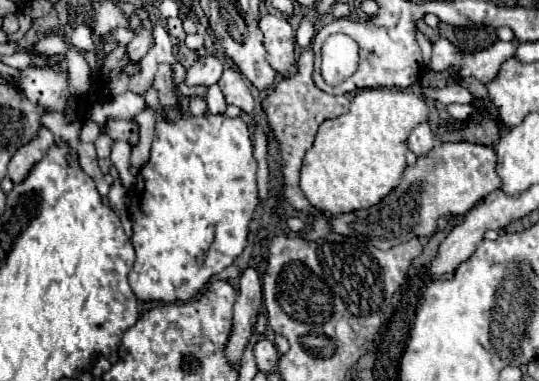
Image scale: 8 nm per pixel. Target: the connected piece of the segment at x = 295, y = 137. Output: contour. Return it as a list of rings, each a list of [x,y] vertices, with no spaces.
[[[306,49],[300,53],[298,59],[298,73],[294,79],[280,79],[278,85],[268,93],[268,97],[262,101],[262,109],[266,115],[266,121],[272,129],[272,135],[278,143],[280,149],[280,157],[282,157],[282,193],[284,193],[284,201],[288,205],[292,205],[296,211],[316,217],[320,215],[318,209],[314,209],[308,199],[302,195],[300,187],[298,187],[298,177],[300,177],[300,165],[302,159],[306,155],[306,151],[312,147],[314,143],[314,135],[320,127],[322,121],[326,119],[334,119],[338,115],[344,115],[350,107],[350,101],[346,97],[336,97],[336,95],[328,95],[324,91],[320,91],[314,81],[312,81],[312,51]]]

